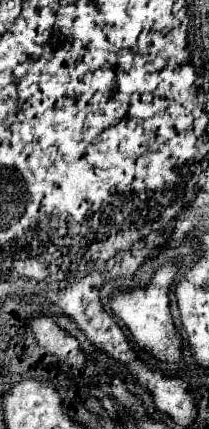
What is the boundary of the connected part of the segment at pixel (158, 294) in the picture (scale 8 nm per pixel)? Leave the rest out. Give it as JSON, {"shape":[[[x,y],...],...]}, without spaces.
{"shape":[[[165,264],[159,268],[159,272],[155,274],[155,278],[151,280],[151,284],[147,288],[139,288],[133,292],[115,292],[115,296],[111,300],[113,312],[125,322],[125,326],[129,328],[129,332],[133,334],[137,344],[141,348],[145,348],[147,352],[151,352],[161,362],[181,362],[183,360],[181,338],[173,326],[171,310],[169,310],[169,294],[167,294],[173,276],[175,276],[175,266]]]}

